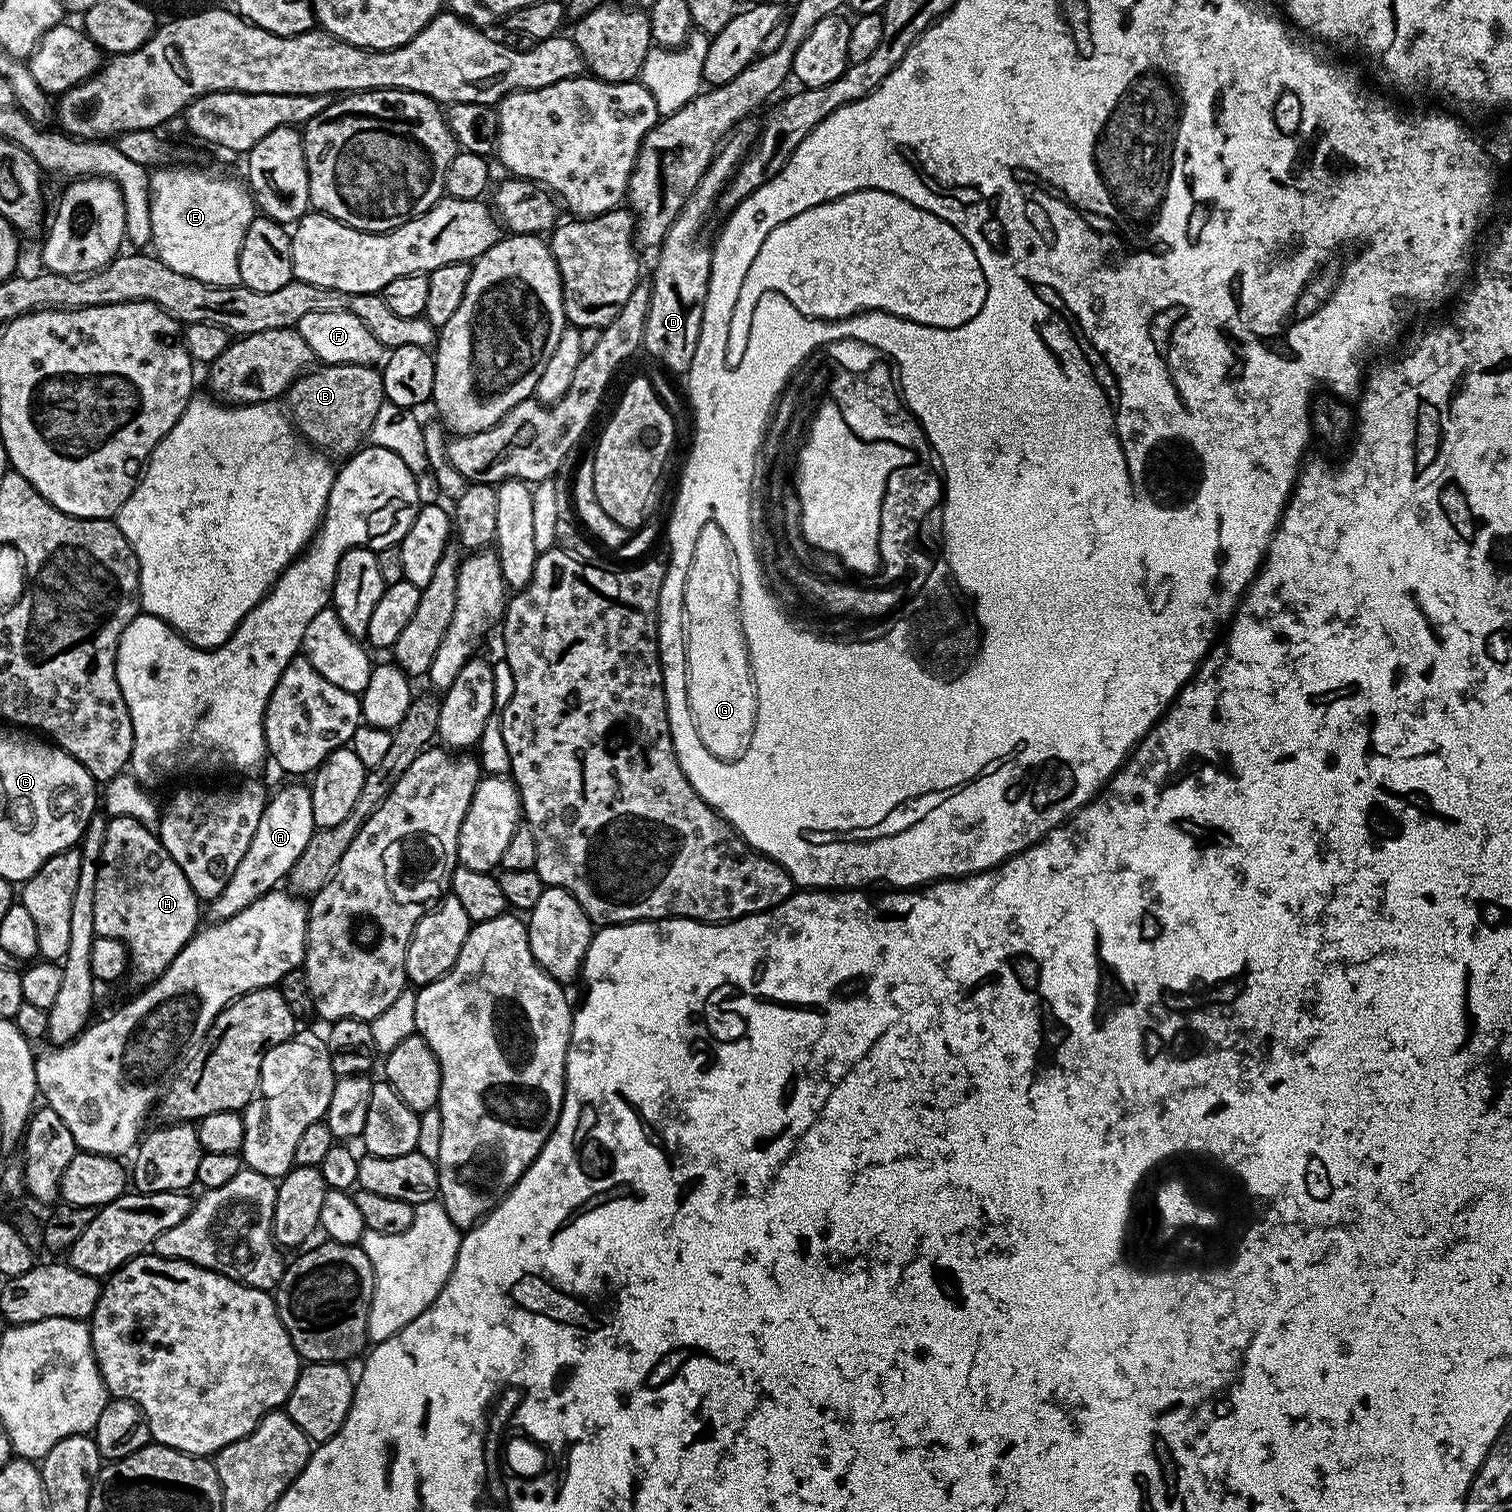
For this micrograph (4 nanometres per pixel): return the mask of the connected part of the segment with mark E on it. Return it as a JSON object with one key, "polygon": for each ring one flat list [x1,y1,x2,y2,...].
{"polygon":[[161,167,157,176,155,173,148,177,154,255,170,270,186,274,186,278,235,288,240,284,238,254,242,238,246,238,250,222,258,215,251,191,241,181,240,185,220,172,176,167]]}

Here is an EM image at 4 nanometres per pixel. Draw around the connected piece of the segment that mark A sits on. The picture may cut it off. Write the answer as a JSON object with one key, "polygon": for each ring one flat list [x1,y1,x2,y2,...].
{"polygon":[[304,782,292,783,296,784,288,784,277,793,274,792,265,804,258,830,254,830,254,838,246,849,242,862,238,862,234,874,230,874,230,882,226,882,222,894,215,896,207,905,206,916,209,921,229,920,234,918,234,914,246,910,250,902,258,902,258,898,273,891,279,885,276,883,279,880,281,883,287,877,294,862,298,862,298,857,302,855,302,850,306,850,306,842,310,842,312,833,317,829,312,789]]}

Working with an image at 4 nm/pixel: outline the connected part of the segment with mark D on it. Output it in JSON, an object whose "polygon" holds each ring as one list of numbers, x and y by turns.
{"polygon":[[751,119,742,120,724,137,706,174,702,174,702,182,698,182,686,206,682,206,678,218,670,226,658,249,660,257,656,260,656,269,650,279,652,297,650,310,646,314,642,348,654,359,661,360,672,372,687,373,688,367,694,362,712,269,712,248,704,245,700,231,704,228,704,216,710,215,712,208,714,212,724,185,732,179,736,167,744,161,758,135,757,125,752,123]]}

